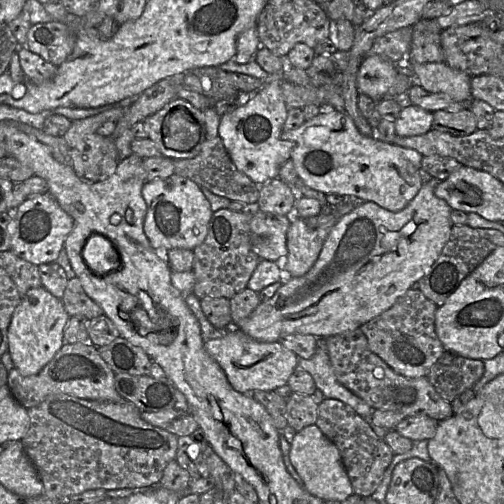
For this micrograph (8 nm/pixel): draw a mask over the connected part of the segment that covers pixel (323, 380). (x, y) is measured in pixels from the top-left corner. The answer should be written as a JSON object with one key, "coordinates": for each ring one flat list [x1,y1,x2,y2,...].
{"coordinates":[[325,338,317,339,316,352,312,358,298,357,297,362,298,367,312,376,317,389,323,393,325,398,337,399,345,403,361,417,372,417,374,409,337,380,330,362]]}

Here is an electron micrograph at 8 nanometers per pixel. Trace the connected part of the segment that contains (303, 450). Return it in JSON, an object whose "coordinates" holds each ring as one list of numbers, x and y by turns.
{"coordinates":[[315,424,298,431,290,446,290,461,310,494,323,501,343,501,353,494,338,448]]}

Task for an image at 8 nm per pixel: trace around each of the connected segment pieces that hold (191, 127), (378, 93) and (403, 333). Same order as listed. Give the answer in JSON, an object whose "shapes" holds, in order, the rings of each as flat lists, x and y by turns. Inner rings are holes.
{"shapes":[[[179,110,165,119,162,135,169,148,186,152,193,149,200,141,201,127,189,110]],[[379,55,366,56,357,74,359,94,365,94,379,102,394,85,397,75,397,64]],[[410,288,388,310,364,323,359,328,367,338,369,349,396,373,408,378,427,377,433,364,445,351,435,331,435,312,437,308,418,288]]]}

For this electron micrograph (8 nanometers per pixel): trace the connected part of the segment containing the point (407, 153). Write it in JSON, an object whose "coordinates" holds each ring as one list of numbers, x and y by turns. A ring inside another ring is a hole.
{"coordinates":[[333,107,322,108,322,112,295,130,283,131,281,138,295,143,291,159,299,179,324,194,354,196,398,212,412,201,423,186,419,172,422,154,364,136,348,114],[408,164,414,166,413,173,408,173]]}

